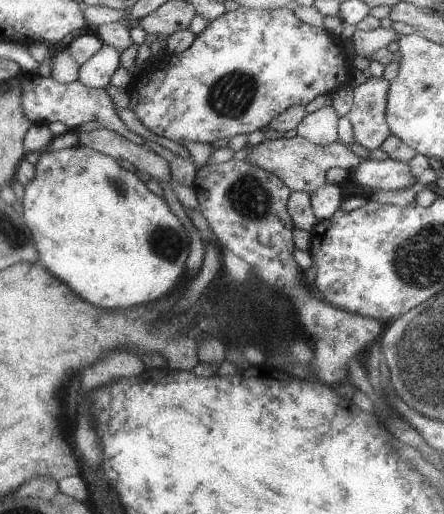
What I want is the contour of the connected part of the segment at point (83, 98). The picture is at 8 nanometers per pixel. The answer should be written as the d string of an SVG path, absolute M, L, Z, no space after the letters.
M20 74L17 85L22 88L23 111L34 123L50 124L53 121L62 121L70 131L76 131L84 123L94 122L97 126L111 129L136 145L145 145L145 139L130 131L119 118L113 100L105 88L87 87L79 80L68 84L57 83L51 76L43 77L39 74Z

